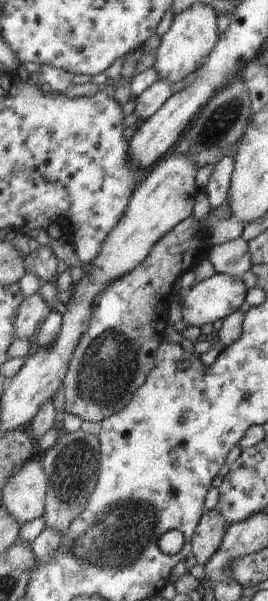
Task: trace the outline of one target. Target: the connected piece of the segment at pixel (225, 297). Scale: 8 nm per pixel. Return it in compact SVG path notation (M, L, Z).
M216 273L211 278L199 282L184 296L183 321L187 326L213 323L220 318L239 311L246 301L248 289L239 277Z

